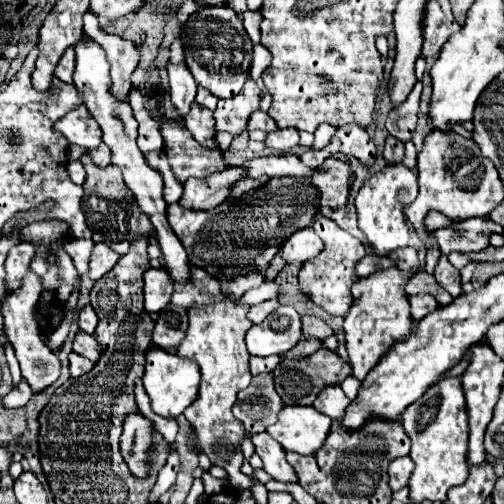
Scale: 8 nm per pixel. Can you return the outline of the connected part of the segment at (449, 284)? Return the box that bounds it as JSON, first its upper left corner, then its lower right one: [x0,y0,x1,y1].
[435,256,461,296]

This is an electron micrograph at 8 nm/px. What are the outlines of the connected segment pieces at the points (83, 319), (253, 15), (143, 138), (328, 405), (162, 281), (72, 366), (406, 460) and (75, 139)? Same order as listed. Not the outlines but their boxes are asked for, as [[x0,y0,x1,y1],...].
[[79,304,97,334],[241,10,262,44],[135,108,163,152],[313,386,349,418],[143,268,173,312],[69,352,93,378],[389,456,413,492],[55,106,101,150]]

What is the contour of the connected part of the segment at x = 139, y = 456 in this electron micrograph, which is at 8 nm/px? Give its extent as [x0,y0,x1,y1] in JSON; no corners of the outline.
[121,414,153,478]

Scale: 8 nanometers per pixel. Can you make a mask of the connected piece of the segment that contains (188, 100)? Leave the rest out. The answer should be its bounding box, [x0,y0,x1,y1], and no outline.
[167,60,197,116]

